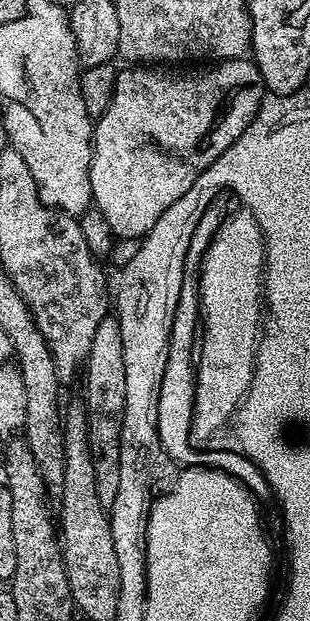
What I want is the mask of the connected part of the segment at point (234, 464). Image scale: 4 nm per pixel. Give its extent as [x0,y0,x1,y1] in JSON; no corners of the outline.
[158,191,278,499]

